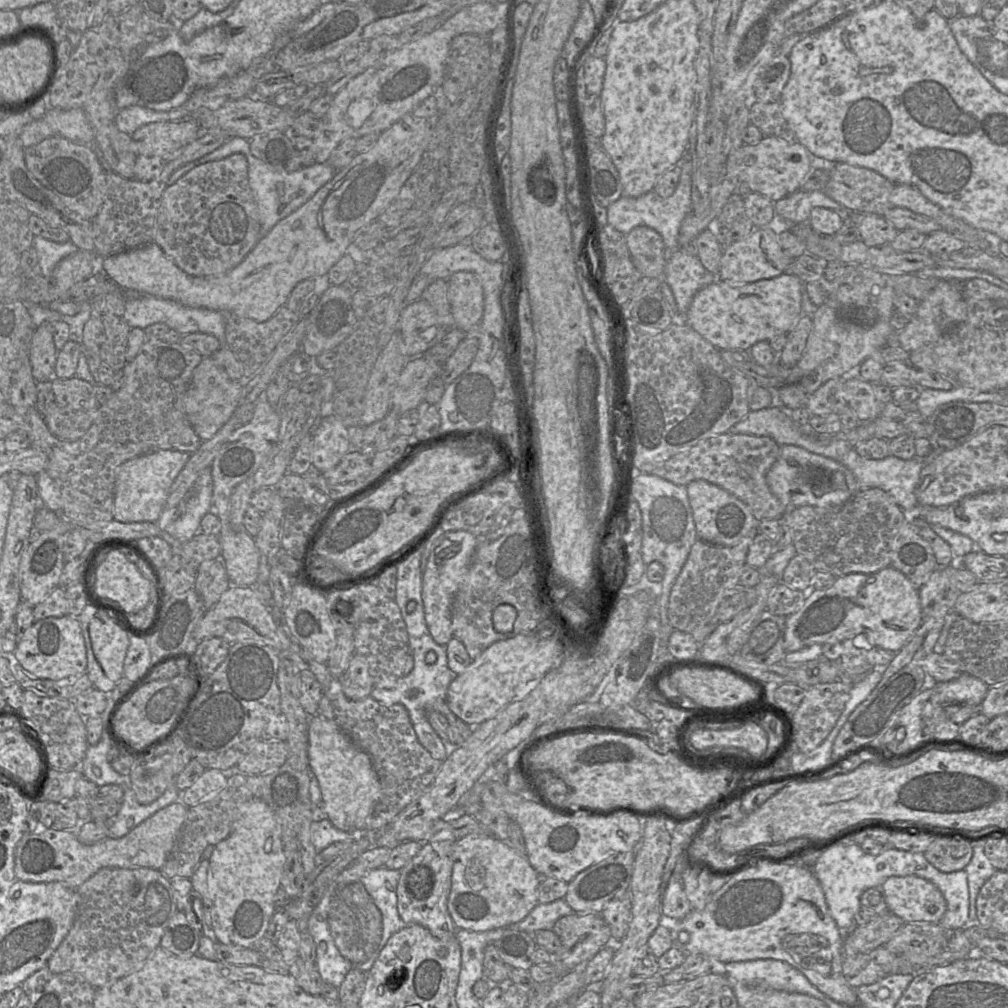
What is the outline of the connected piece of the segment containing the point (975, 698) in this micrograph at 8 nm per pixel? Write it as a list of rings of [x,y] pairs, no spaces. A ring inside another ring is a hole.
[[[962,673],[954,680],[935,684],[934,690],[939,694],[939,704],[966,704],[977,707],[979,712],[989,687],[981,679]]]

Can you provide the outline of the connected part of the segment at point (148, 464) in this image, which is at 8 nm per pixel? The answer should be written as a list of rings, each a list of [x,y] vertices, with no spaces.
[[[157,450],[120,465],[114,483],[113,519],[122,523],[157,522],[165,508],[170,487],[190,455],[177,450]]]

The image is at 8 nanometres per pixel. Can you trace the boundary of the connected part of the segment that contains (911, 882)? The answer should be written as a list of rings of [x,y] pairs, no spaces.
[[[892,876],[880,887],[888,910],[905,923],[939,923],[947,910],[941,891],[918,876]]]

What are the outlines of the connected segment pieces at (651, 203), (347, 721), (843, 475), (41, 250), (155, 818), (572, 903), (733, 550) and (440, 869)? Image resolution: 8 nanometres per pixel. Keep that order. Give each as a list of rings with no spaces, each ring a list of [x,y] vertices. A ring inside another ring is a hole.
[[[686,153],[684,154],[682,160],[679,163],[681,170],[680,179],[674,193],[666,198],[663,198],[653,191],[643,194],[639,197],[627,197],[621,196],[617,201],[610,204],[607,209],[607,223],[614,227],[616,230],[624,235],[627,235],[632,229],[638,226],[647,226],[658,232],[664,242],[667,253],[673,252],[679,248],[678,235],[680,231],[680,226],[683,220],[691,211],[691,160]]]
[[[334,678],[329,689],[323,692],[318,714],[334,722],[360,749],[371,758],[380,782],[380,799],[367,821],[365,832],[375,832],[387,827],[407,806],[414,802],[433,782],[442,762],[434,759],[420,744],[407,709],[401,704],[385,706],[370,696],[351,700],[343,692],[341,680]]]
[[[795,445],[780,446],[778,458],[767,472],[766,481],[771,492],[786,507],[786,511],[804,505],[841,505],[862,489],[853,473],[842,464]]]
[[[35,236],[32,246],[38,256],[38,272],[45,278],[51,277],[62,259],[79,250],[71,241],[58,243],[40,236]]]
[[[176,801],[147,818],[121,838],[106,837],[93,844],[83,844],[75,831],[45,828],[38,833],[26,833],[15,849],[16,879],[26,882],[60,882],[70,888],[78,888],[82,883],[102,868],[137,868],[148,867],[161,869],[173,850],[187,818],[188,808],[181,801]]]
[[[624,852],[611,855],[607,859],[590,866],[568,883],[564,900],[577,914],[600,914],[613,898],[629,891],[634,860],[634,852]]]
[[[757,529],[750,531],[734,546],[720,546],[697,539],[669,597],[668,618],[675,630],[691,634],[698,643],[702,643],[715,630],[720,623],[717,617],[719,603],[726,592],[739,584],[748,549],[757,533]]]
[[[455,841],[424,842],[420,851],[400,869],[397,886],[397,910],[406,925],[419,924],[439,939],[455,936],[456,926],[448,912],[451,889],[453,846]]]

